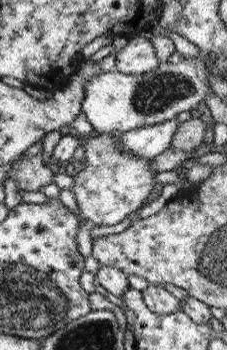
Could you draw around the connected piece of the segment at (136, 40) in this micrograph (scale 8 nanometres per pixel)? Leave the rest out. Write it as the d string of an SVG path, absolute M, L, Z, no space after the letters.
M133 35L116 55L116 70L125 75L141 75L159 67L154 45L140 35Z

